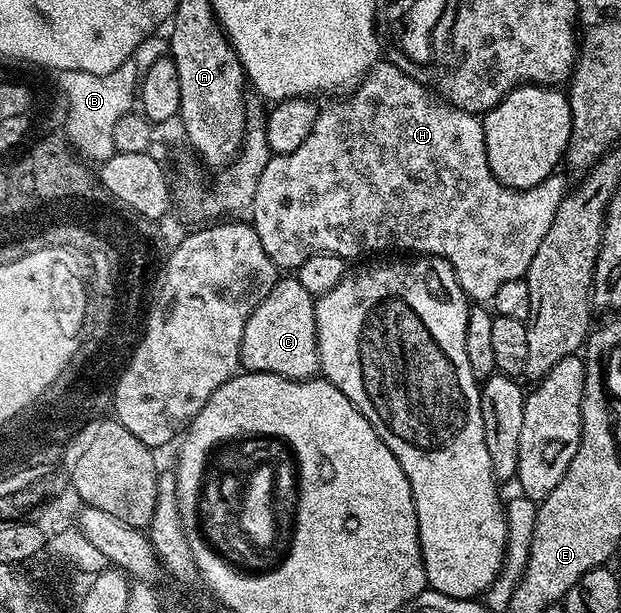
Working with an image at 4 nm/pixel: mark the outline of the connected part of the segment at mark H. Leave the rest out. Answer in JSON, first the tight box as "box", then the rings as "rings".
{"box":[250,58,566,302],"rings":[[[387,58],[377,62],[348,94],[345,100],[340,100],[329,108],[321,107],[316,114],[314,130],[310,130],[306,142],[302,142],[302,146],[298,146],[298,150],[290,154],[273,155],[266,162],[266,170],[262,170],[262,178],[258,178],[258,190],[254,190],[254,198],[250,205],[250,223],[262,242],[262,250],[270,254],[277,269],[300,268],[302,262],[306,262],[306,258],[314,258],[314,254],[319,252],[351,258],[364,256],[367,252],[384,252],[387,248],[401,248],[404,254],[440,256],[446,262],[450,262],[462,290],[472,302],[490,302],[505,282],[525,279],[530,270],[530,262],[534,262],[534,254],[538,254],[538,245],[542,238],[546,238],[546,230],[550,230],[550,222],[554,222],[554,214],[558,214],[558,206],[564,201],[566,187],[564,188],[564,180],[560,174],[547,176],[542,183],[533,188],[508,188],[502,182],[498,182],[498,178],[494,178],[490,170],[490,162],[486,156],[483,119],[439,99],[432,100],[431,94],[414,77],[407,76],[398,65],[391,64]]]}

